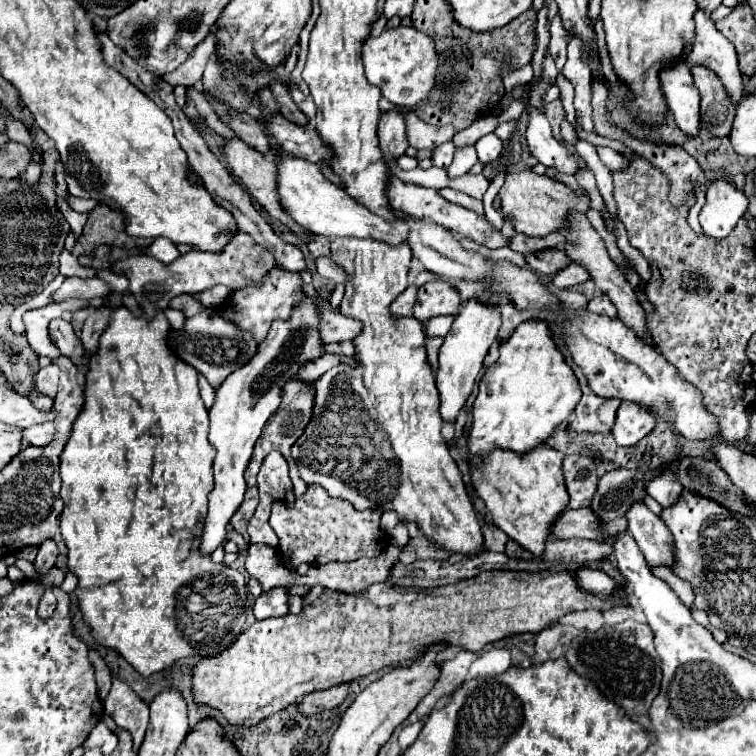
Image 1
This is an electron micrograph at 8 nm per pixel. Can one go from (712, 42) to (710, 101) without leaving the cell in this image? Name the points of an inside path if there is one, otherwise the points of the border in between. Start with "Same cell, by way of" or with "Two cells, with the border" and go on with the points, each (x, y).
Two cells, with the border (690, 66), (702, 65), (712, 69), (721, 78), (732, 102), (737, 104)

